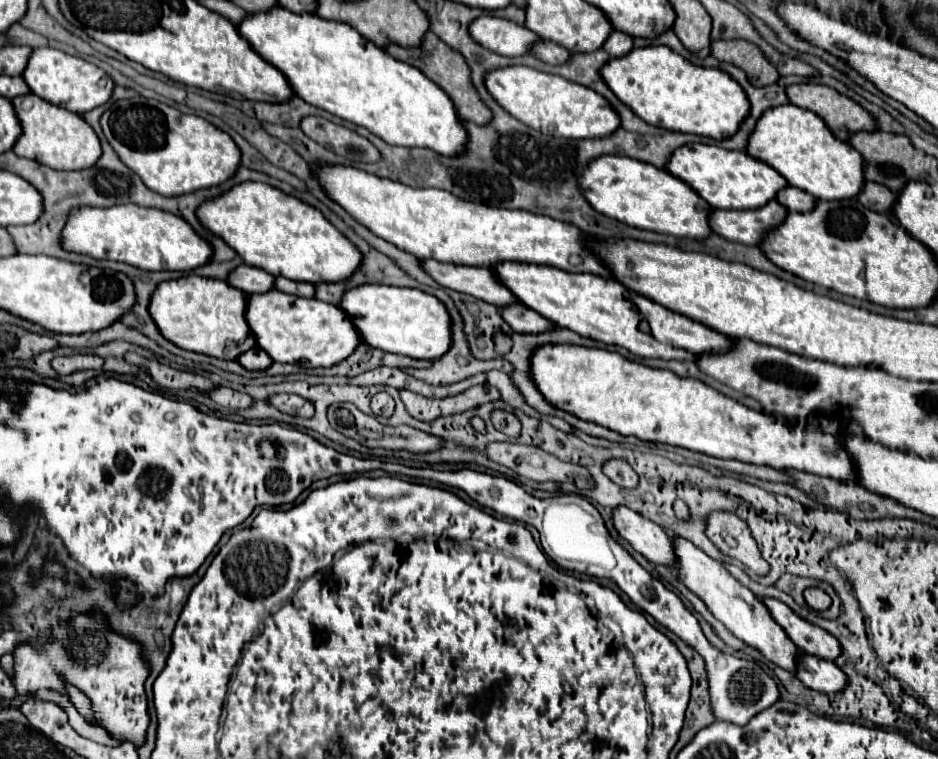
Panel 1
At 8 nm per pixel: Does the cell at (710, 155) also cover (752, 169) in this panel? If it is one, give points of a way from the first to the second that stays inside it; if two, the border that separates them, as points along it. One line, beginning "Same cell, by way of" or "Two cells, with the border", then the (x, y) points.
Same cell, by way of (725, 167)

